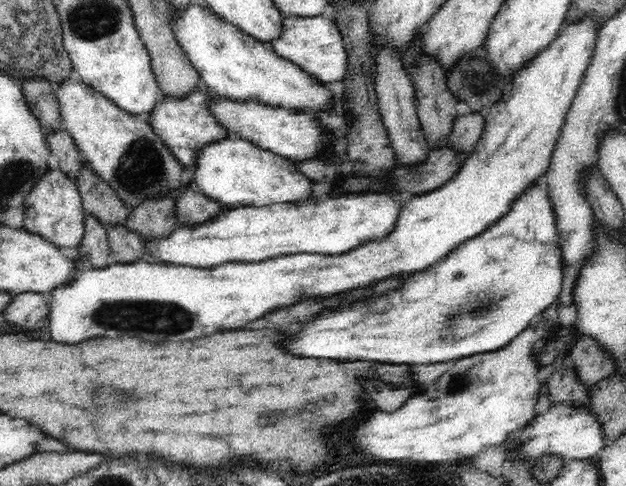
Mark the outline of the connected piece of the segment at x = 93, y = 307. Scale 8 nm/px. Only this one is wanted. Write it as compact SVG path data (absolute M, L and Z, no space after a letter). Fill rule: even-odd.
M591 17L581 18L578 22L563 25L558 31L557 37L554 41L543 49L543 51L535 54L535 57L530 59L530 61L526 63L526 66L514 75L513 79L511 79L511 86L507 89L507 91L505 91L505 93L503 93L503 97L501 97L497 103L493 103L489 109L484 112L485 127L483 134L481 134L480 140L477 142L477 145L472 149L472 151L467 153L466 160L462 163L459 171L457 171L457 173L441 187L438 187L433 191L426 192L425 194L417 194L413 197L413 199L409 199L409 202L405 203L405 205L401 207L401 211L399 211L399 219L395 221L395 227L393 227L387 235L383 235L383 239L368 240L367 243L360 244L359 247L353 247L351 248L351 251L345 251L341 253L341 255L297 253L282 255L260 262L229 262L218 265L217 267L210 267L209 269L193 266L157 264L152 263L152 261L147 260L146 258L137 260L133 263L111 264L110 266L107 265L104 268L91 268L87 266L85 269L76 270L72 278L68 280L67 283L59 285L59 287L56 287L48 293L48 304L50 310L46 328L51 329L51 331L49 331L51 339L61 344L79 344L83 343L83 339L95 339L95 337L115 337L115 335L131 333L131 335L135 335L135 337L139 337L139 339L143 339L143 341L153 341L153 343L157 343L157 341L187 341L187 339L197 339L199 335L212 335L216 332L240 330L247 323L264 317L265 314L269 314L270 311L277 310L278 307L293 306L294 303L299 303L307 298L319 298L330 295L345 294L346 291L364 288L370 286L372 283L382 281L382 279L385 278L399 277L403 274L411 275L415 272L426 270L434 263L437 263L440 259L443 259L445 255L449 254L450 251L453 251L457 246L460 246L468 239L479 235L479 233L485 230L486 227L489 227L492 223L501 219L503 215L510 210L510 207L513 203L515 203L515 201L517 201L518 197L521 196L523 192L530 189L535 182L545 176L545 171L547 167L550 166L551 155L553 155L555 143L557 143L561 134L564 119L567 117L569 108L573 103L575 91L577 91L583 79L583 75L588 67L588 64L591 63L592 52L595 51L599 29L599 26L595 26L595 18Z

